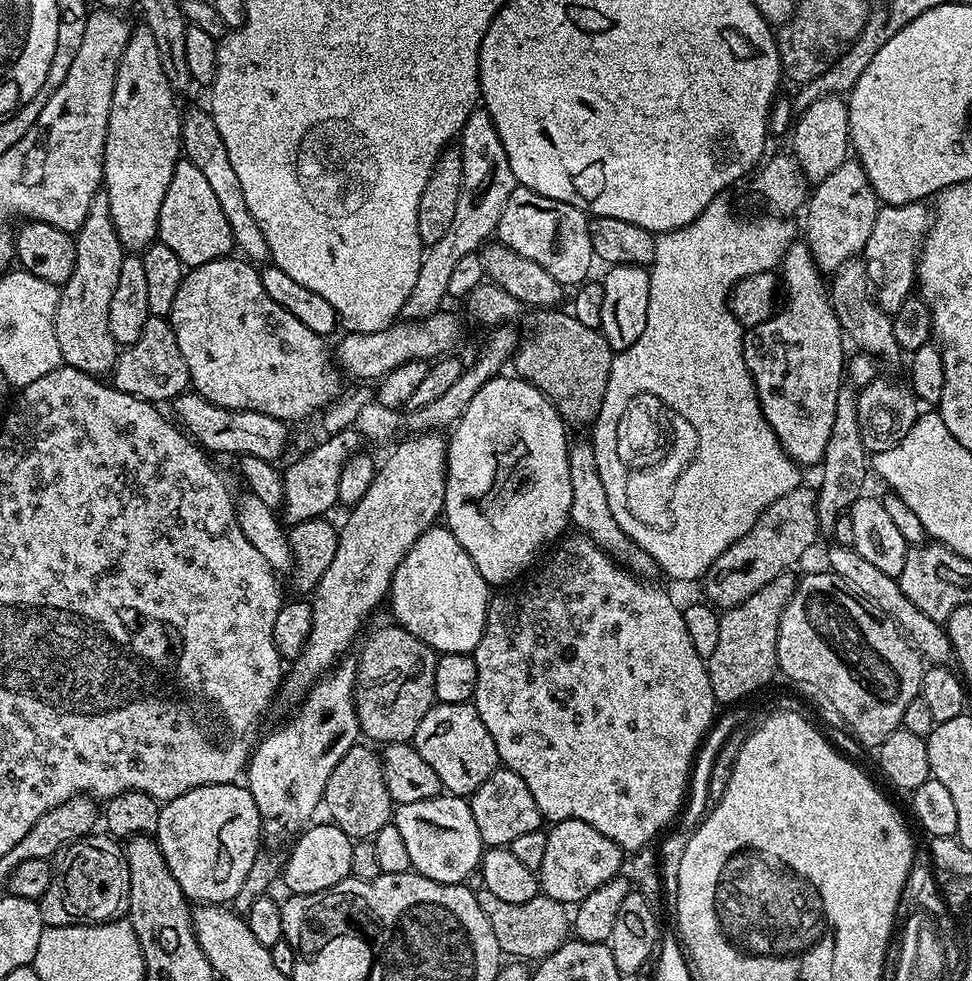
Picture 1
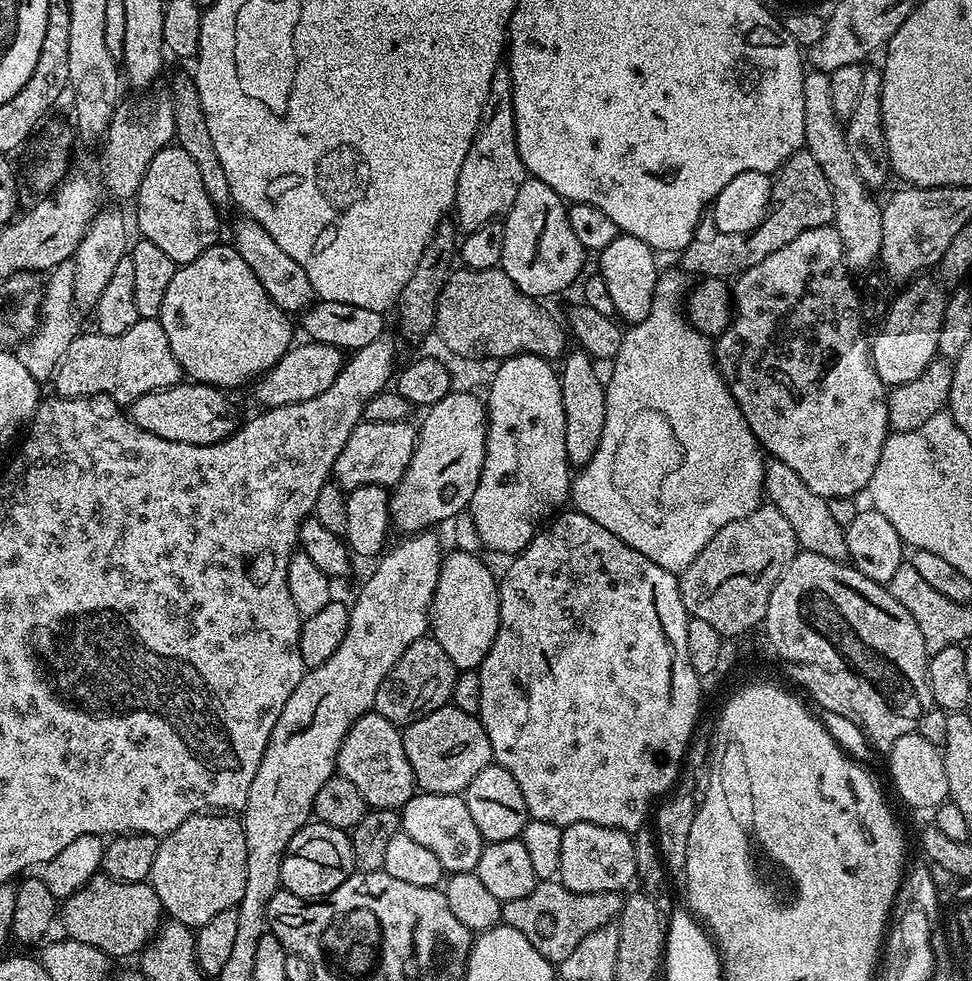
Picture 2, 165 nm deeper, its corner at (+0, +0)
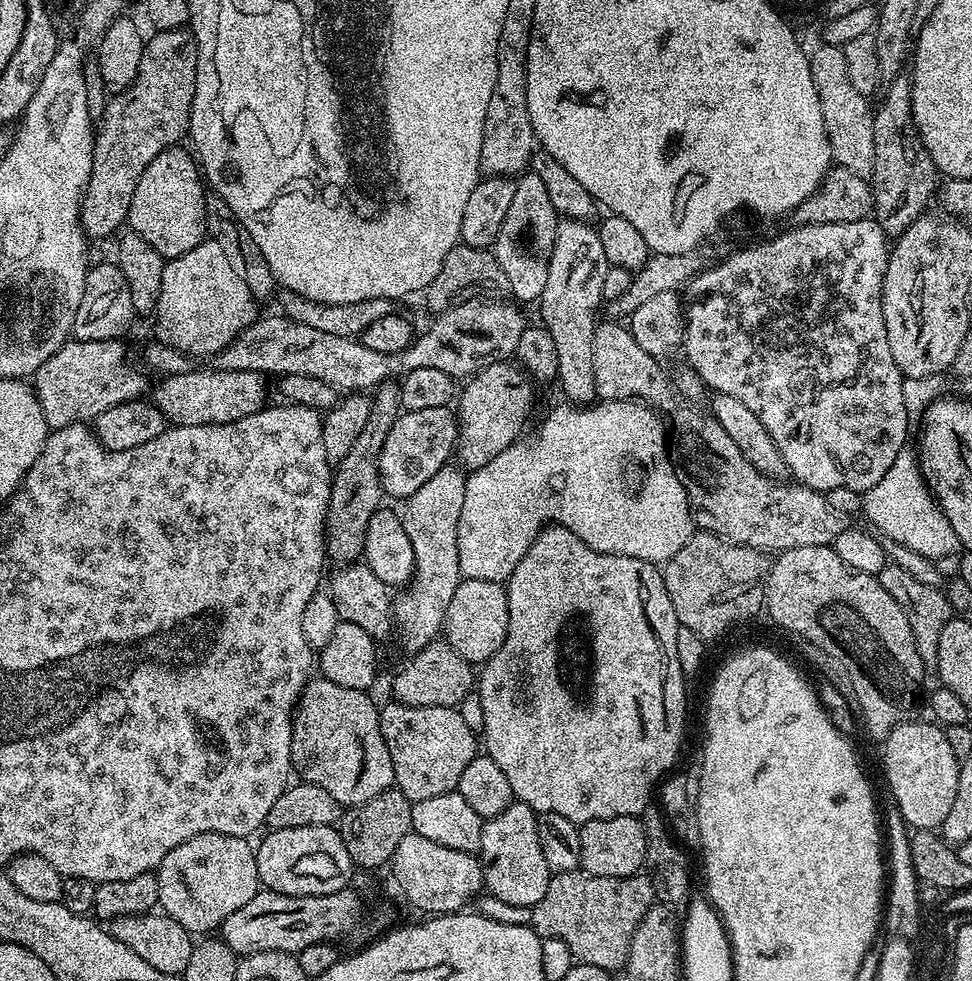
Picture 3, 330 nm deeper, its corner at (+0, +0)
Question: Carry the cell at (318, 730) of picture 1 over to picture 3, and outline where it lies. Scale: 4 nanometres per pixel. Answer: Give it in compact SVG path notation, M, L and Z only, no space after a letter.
M449 462L438 470L438 474L434 474L434 478L430 478L430 482L426 482L426 486L418 486L418 490L403 501L402 519L414 550L416 567L410 584L412 592L395 597L392 614L394 628L397 633L400 631L405 653L425 648L441 635L450 602L454 599L454 590L458 590L460 585L458 522L462 518L462 502L466 502L467 481L465 469Z

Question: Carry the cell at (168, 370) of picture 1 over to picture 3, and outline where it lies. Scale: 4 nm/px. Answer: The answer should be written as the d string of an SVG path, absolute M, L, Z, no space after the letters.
M69 338L55 354L42 362L42 366L38 366L34 387L49 429L88 424L95 421L102 410L110 410L110 406L118 406L127 400L141 399L149 391L150 383L128 361L128 352L122 345L120 340L86 342Z

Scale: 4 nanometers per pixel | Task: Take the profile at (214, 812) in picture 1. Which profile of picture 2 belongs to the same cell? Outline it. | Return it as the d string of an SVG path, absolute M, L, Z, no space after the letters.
M201 814L186 818L186 822L178 826L178 830L160 840L158 854L154 858L150 883L158 894L161 909L171 919L195 930L210 922L214 914L222 914L222 910L227 908L236 908L242 898L242 890L246 890L247 857L244 825L235 815Z

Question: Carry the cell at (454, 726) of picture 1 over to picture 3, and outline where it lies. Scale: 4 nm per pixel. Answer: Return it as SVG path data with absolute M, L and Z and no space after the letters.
M389 702L380 708L380 729L382 738L386 738L386 750L390 750L390 762L394 762L395 787L413 802L455 792L458 778L478 754L477 733L462 722L456 708Z

